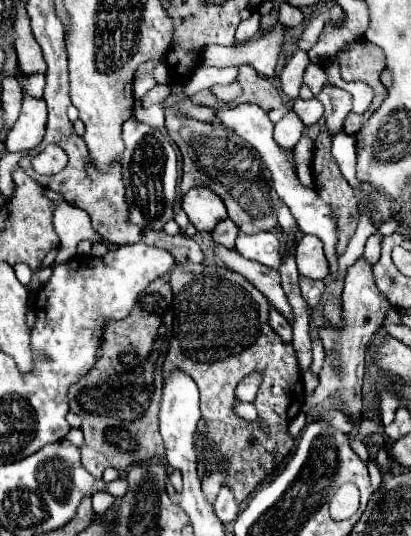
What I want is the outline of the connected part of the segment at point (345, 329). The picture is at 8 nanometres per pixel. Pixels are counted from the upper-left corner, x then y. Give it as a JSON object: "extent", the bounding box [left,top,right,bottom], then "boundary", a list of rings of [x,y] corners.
{"extent":[302,258,391,426],"boundary":[[[359,258],[345,276],[345,290],[343,290],[343,324],[339,328],[327,328],[321,334],[323,346],[325,346],[325,364],[319,374],[319,386],[313,392],[313,396],[305,396],[302,411],[307,413],[309,408],[321,404],[321,394],[329,394],[335,398],[347,416],[351,418],[353,426],[361,420],[361,386],[363,386],[363,354],[365,346],[371,340],[371,336],[383,326],[385,312],[391,308],[387,298],[377,290],[373,282],[371,264],[365,258]]]}

